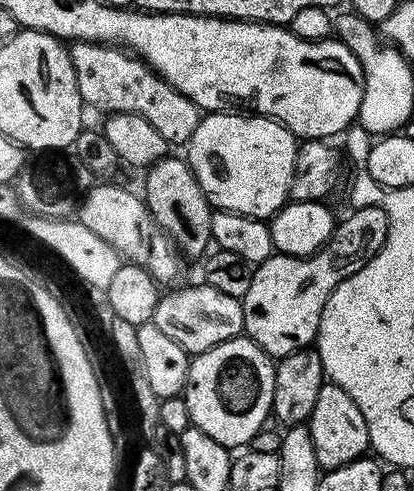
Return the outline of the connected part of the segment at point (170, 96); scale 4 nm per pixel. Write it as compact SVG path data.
M76 42L68 48L68 53L74 66L74 78L78 78L78 94L89 109L97 108L103 114L138 114L138 118L146 118L172 146L187 145L194 130L198 130L202 109L190 102L186 94L174 90L170 82L157 76L151 66L131 51L110 44Z

